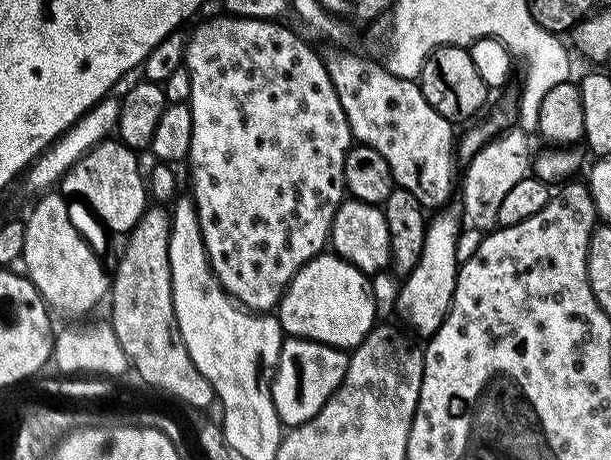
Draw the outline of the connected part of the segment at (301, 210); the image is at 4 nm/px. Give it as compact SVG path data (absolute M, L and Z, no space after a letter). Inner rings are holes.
M222 16L203 22L191 34L187 42L187 61L185 67L191 74L192 132L189 163L191 162L191 195L198 212L198 220L207 249L211 270L223 286L223 290L244 310L252 312L271 312L283 299L287 285L295 279L295 273L303 269L312 260L324 253L331 237L331 225L337 208L345 200L343 173L346 154L353 147L349 120L345 120L345 108L337 100L333 80L325 68L320 51L315 51L307 42L302 42L293 31L279 20L265 18L237 18Z

